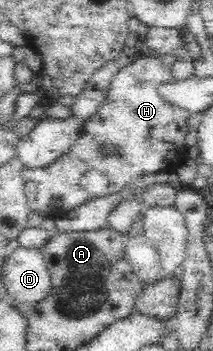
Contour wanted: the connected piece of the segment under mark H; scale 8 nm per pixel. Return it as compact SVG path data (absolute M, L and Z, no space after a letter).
M142 51L132 64L119 71L119 74L111 80L109 94L105 104L99 108L97 114L87 120L83 134L79 142L73 146L73 150L65 158L53 162L47 168L39 168L35 171L25 168L24 182L27 205L30 210L36 212L36 220L41 214L47 216L59 216L61 212L71 212L94 198L108 195L121 190L124 185L131 184L133 180L145 176L145 174L157 174L160 172L172 173L185 160L187 144L185 138L189 134L189 116L191 111L181 107L179 103L167 101L159 88L171 86L178 81L173 74L171 65L165 64L159 54Z

